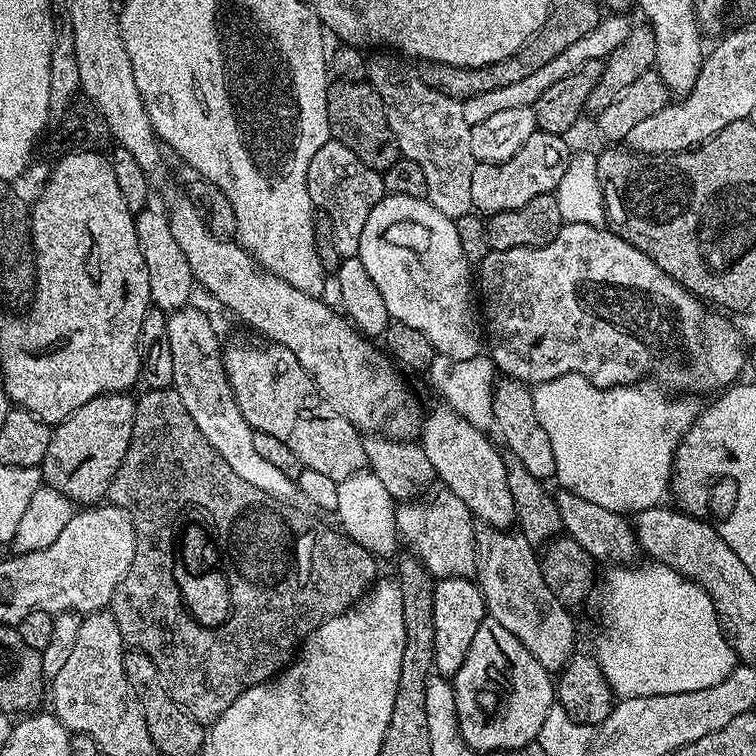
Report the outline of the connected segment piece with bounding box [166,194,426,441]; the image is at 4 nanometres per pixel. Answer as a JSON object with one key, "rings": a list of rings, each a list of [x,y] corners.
{"rings":[[[180,194],[174,197],[168,208],[166,207],[166,215],[170,224],[170,234],[174,234],[174,242],[178,242],[182,254],[186,254],[193,281],[199,287],[201,284],[218,303],[233,308],[250,327],[265,332],[271,343],[286,346],[286,350],[290,350],[290,354],[294,354],[294,358],[302,362],[302,370],[310,374],[320,397],[330,406],[334,406],[334,410],[338,410],[342,418],[349,420],[364,434],[379,434],[404,441],[415,441],[419,437],[424,426],[425,409],[420,409],[415,394],[404,385],[403,378],[399,376],[401,373],[394,367],[393,361],[379,347],[371,348],[368,345],[371,343],[339,311],[332,312],[330,305],[307,296],[302,289],[292,285],[295,283],[272,275],[239,243],[212,235],[201,210],[188,195]]]}

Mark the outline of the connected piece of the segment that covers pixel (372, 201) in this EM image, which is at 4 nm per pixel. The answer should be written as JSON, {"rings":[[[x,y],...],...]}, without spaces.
{"rings":[[[331,138],[321,146],[316,157],[310,162],[308,167],[308,193],[313,205],[317,209],[325,208],[328,211],[329,218],[342,231],[349,232],[352,238],[359,237],[360,231],[366,226],[366,218],[370,218],[370,212],[386,194],[383,175],[375,172],[370,166],[366,166],[366,162],[362,162],[362,158],[358,158],[358,154],[354,154],[354,150],[350,150],[342,142]]]}

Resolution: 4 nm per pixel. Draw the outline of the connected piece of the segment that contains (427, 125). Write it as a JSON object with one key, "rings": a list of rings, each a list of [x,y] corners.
{"rings":[[[394,54],[375,55],[368,65],[368,83],[382,98],[383,110],[386,111],[387,124],[398,142],[401,155],[410,161],[418,162],[426,177],[427,199],[436,209],[447,217],[456,219],[470,212],[473,198],[470,193],[471,179],[475,168],[475,160],[471,153],[471,124],[466,122],[463,103],[438,93],[422,82],[419,73],[408,66],[409,61]]]}

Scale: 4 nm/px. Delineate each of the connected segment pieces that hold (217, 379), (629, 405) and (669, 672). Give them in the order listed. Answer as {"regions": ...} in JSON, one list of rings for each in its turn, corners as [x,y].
{"regions":[[[[177,310],[166,320],[170,354],[174,358],[172,387],[182,398],[190,418],[194,418],[194,426],[198,426],[206,442],[218,450],[222,462],[226,462],[238,478],[250,482],[250,486],[270,494],[283,504],[295,505],[301,499],[297,481],[266,462],[266,458],[260,457],[254,447],[254,432],[246,418],[242,418],[242,410],[238,410],[234,390],[230,390],[230,382],[226,378],[222,343],[216,337],[215,326],[208,321],[206,313],[188,311]]],[[[576,372],[535,385],[532,397],[538,422],[542,422],[542,430],[546,430],[546,438],[550,438],[550,447],[554,449],[554,480],[560,483],[559,487],[563,491],[573,492],[578,494],[578,498],[598,502],[598,506],[621,514],[635,514],[644,508],[659,508],[667,501],[664,499],[669,499],[676,445],[690,430],[698,415],[698,407],[692,401],[695,399],[677,398],[656,382],[600,388]]],[[[647,562],[641,568],[636,566],[612,566],[608,573],[601,575],[598,580],[598,587],[595,589],[596,608],[600,611],[600,633],[596,636],[596,649],[594,655],[606,682],[612,688],[613,697],[625,700],[626,698],[646,698],[647,696],[661,696],[662,694],[686,694],[694,690],[706,690],[710,686],[718,686],[738,667],[738,657],[732,651],[729,637],[726,635],[721,623],[720,615],[716,612],[714,602],[710,594],[695,580],[687,580],[680,572],[673,570],[669,564],[659,564],[657,562]]]]}

